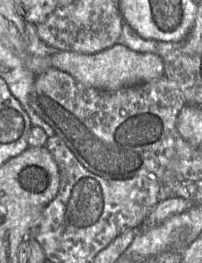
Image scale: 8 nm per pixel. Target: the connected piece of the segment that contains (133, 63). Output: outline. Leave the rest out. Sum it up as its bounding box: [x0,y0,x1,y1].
[49,43,164,90]

